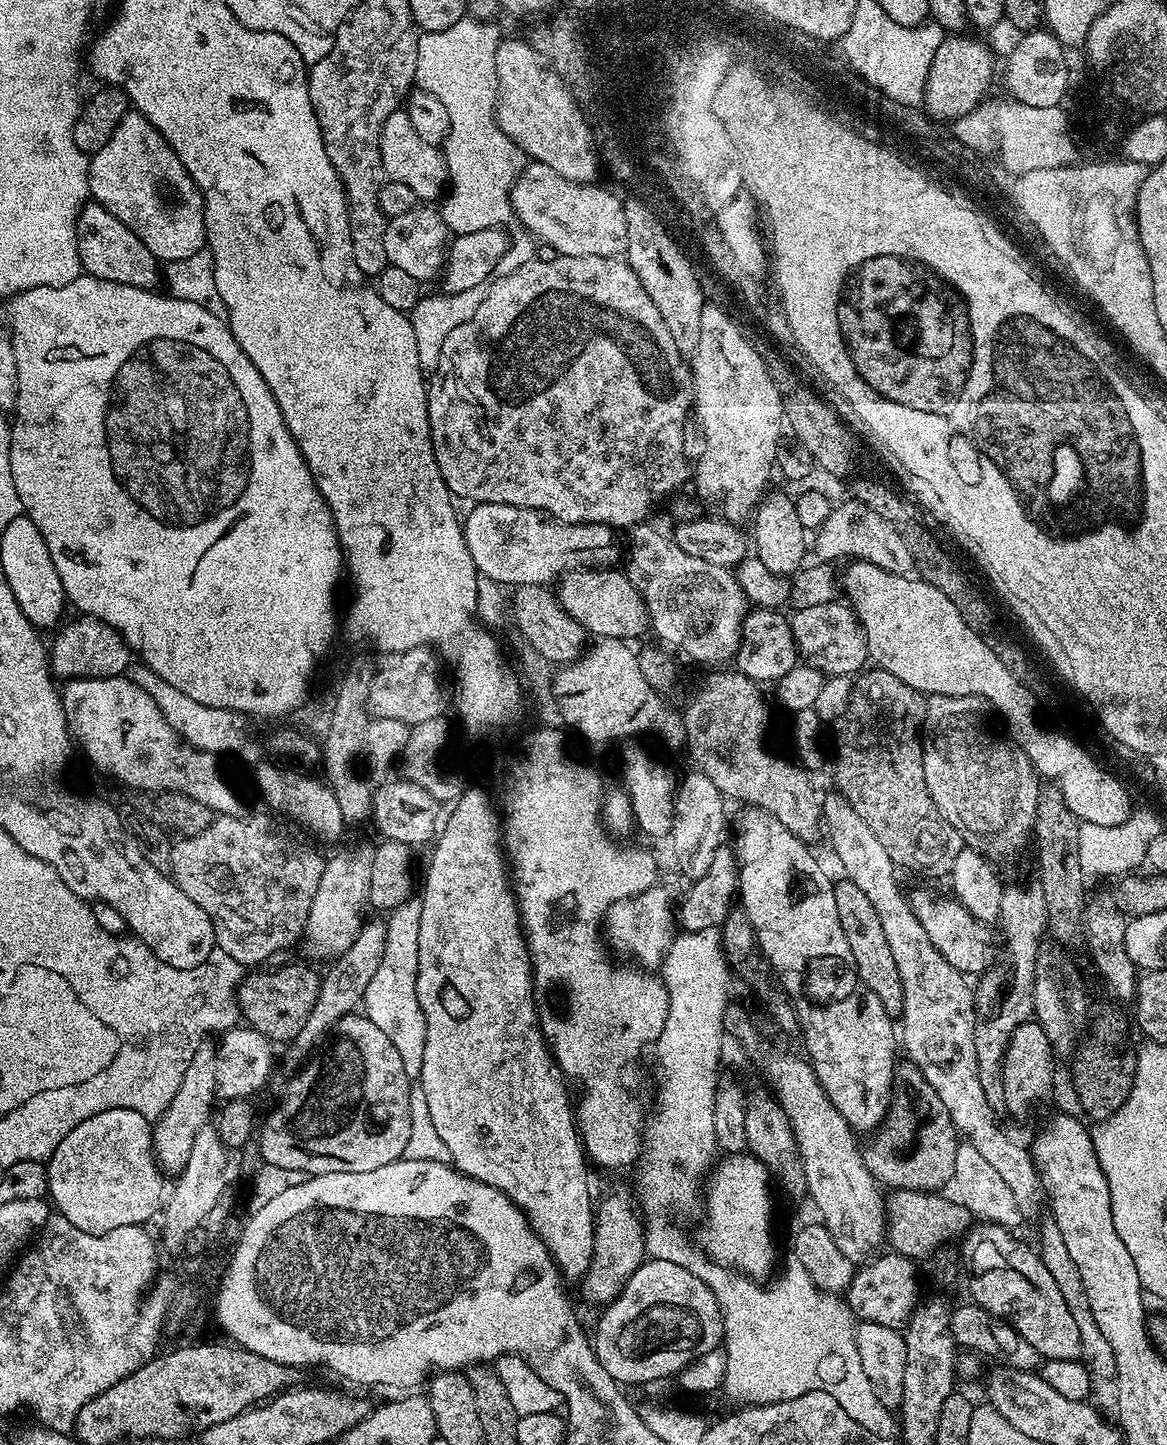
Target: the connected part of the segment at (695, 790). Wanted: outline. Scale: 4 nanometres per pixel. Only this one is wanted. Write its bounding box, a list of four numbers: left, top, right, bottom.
[670,770,726,880]

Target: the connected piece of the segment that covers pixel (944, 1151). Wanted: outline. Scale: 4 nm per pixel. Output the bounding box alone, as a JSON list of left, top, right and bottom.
[863,1058,958,1193]

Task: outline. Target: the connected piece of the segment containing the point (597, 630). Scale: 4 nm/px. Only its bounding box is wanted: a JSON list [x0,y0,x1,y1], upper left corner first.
[557,568,648,640]

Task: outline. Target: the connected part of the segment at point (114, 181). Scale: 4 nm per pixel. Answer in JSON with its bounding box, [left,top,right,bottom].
[88,110,205,261]

